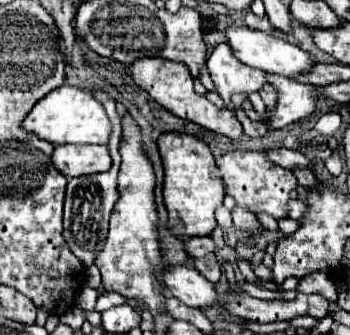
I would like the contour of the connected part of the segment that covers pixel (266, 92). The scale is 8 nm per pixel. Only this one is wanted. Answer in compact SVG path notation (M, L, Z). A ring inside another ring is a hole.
M267 84L267 86L263 86L263 88L259 90L259 94L261 94L261 98L263 98L267 110L271 112L271 110L275 108L275 100L277 100L277 92L275 92L275 88L271 88L271 84Z

